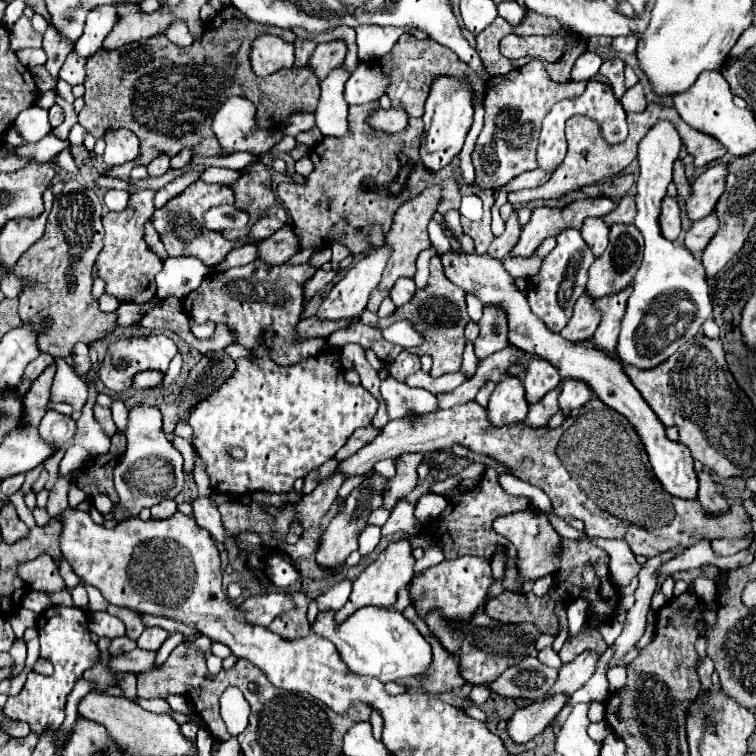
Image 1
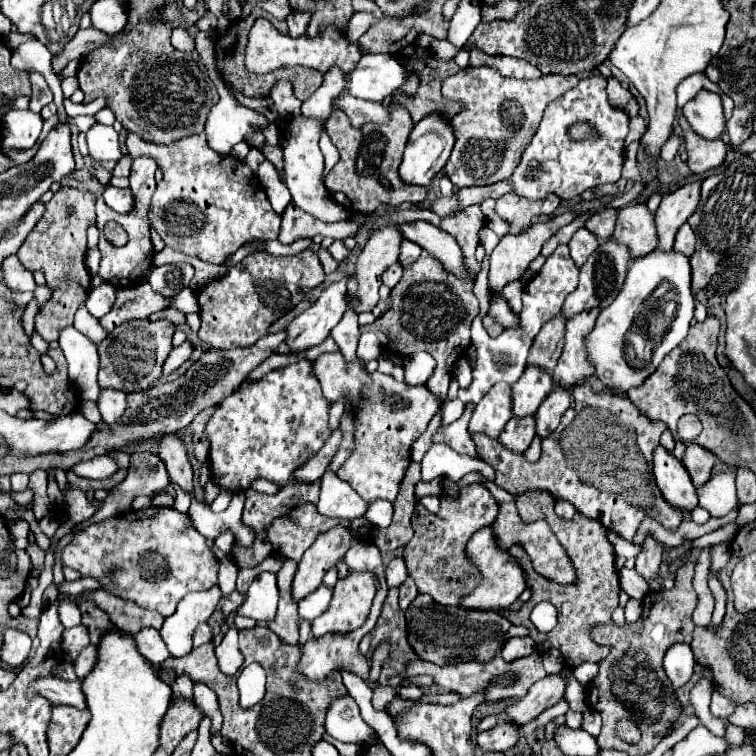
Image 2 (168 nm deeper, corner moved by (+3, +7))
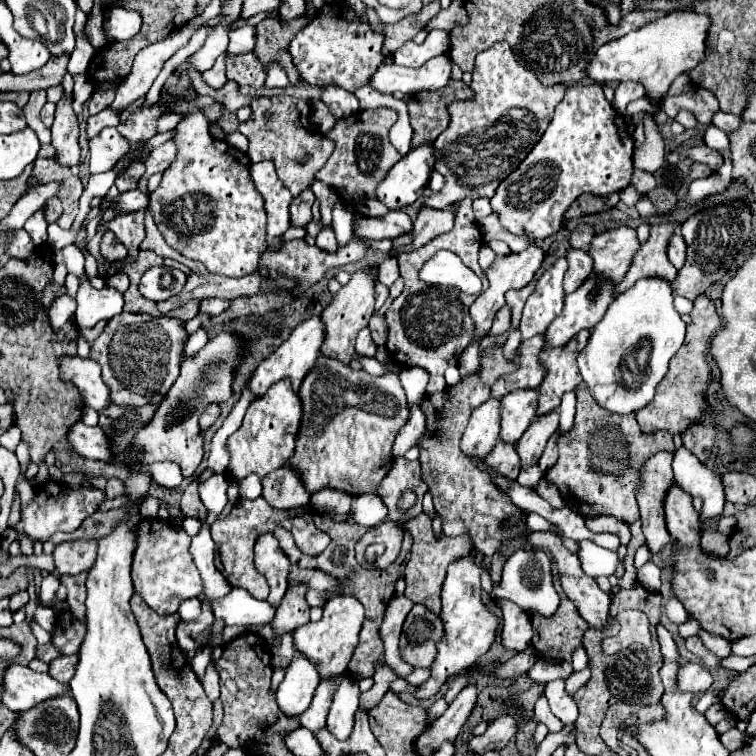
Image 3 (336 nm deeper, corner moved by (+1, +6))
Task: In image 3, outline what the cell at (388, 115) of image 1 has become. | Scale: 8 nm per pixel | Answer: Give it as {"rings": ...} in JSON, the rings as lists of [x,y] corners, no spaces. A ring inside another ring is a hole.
{"rings":[[[327,86],[321,98],[327,104],[327,108],[331,112],[335,112],[335,118],[345,118],[345,116],[351,116],[361,110],[355,94],[347,92],[343,88],[337,88],[337,86]]]}

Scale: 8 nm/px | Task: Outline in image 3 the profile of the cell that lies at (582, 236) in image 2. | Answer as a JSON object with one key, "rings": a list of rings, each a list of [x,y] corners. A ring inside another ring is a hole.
{"rings":[[[571,248],[569,254],[567,254],[567,262],[569,262],[569,270],[567,270],[563,282],[565,282],[565,290],[573,292],[583,284],[587,274],[591,274],[593,258],[591,258],[591,254],[587,250]]]}

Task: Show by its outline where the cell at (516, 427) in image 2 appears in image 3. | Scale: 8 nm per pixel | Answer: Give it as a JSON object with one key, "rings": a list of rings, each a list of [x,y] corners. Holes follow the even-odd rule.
{"rings":[[[499,440],[497,446],[491,450],[491,454],[485,456],[485,462],[491,464],[493,468],[497,468],[507,478],[517,478],[519,476],[519,468],[521,468],[519,462],[521,460],[519,460],[515,444]]]}

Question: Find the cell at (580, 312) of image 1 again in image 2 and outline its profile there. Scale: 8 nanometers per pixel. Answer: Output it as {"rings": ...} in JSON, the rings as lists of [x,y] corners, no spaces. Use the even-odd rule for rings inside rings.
{"rings":[[[557,315],[553,321],[547,321],[533,341],[527,365],[537,365],[539,369],[547,369],[547,373],[551,375],[561,355],[563,335],[565,335],[565,319],[561,315]]]}

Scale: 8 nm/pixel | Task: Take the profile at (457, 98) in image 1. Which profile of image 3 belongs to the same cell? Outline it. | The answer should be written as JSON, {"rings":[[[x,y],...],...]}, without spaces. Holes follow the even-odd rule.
{"rings":[[[423,142],[423,146],[417,146],[409,150],[387,174],[387,178],[379,184],[379,200],[387,204],[391,210],[399,210],[407,204],[413,204],[423,190],[429,186],[429,176],[435,168],[435,146]]]}

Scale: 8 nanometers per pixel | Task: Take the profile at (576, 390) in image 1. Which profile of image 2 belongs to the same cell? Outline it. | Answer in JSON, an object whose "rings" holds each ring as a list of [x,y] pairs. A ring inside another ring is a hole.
{"rings":[[[555,387],[547,395],[547,399],[541,403],[539,411],[535,413],[535,435],[541,439],[549,437],[549,433],[553,433],[553,429],[557,429],[561,415],[565,413],[565,409],[569,409],[569,405],[571,405],[569,391]]]}

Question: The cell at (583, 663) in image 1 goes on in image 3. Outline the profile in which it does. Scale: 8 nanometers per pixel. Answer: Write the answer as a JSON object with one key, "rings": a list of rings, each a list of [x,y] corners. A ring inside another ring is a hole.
{"rings":[[[503,714],[489,722],[489,728],[483,736],[475,736],[469,742],[469,748],[477,754],[485,754],[489,750],[501,750],[515,734],[517,734],[517,716],[515,714]]]}

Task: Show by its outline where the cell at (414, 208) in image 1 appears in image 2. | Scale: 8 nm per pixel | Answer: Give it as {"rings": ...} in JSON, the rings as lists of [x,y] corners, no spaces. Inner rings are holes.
{"rings":[[[397,225],[377,229],[367,245],[363,247],[361,255],[355,263],[355,279],[357,279],[357,299],[359,305],[355,307],[355,313],[371,311],[379,301],[379,287],[381,287],[381,273],[393,265],[399,257],[399,245],[403,237],[397,229]]]}

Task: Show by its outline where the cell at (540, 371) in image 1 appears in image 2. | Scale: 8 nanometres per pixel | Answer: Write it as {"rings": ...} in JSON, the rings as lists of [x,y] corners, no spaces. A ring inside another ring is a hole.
{"rings":[[[527,367],[525,373],[519,377],[519,381],[511,387],[513,395],[513,417],[527,417],[535,415],[541,401],[547,397],[549,391],[553,391],[551,377],[539,369],[539,367]]]}

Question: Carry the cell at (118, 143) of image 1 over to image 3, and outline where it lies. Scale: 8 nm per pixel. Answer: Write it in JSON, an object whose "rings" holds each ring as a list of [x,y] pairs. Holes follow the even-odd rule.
{"rings":[[[195,112],[177,124],[173,142],[177,146],[177,158],[163,174],[163,182],[155,192],[151,192],[149,200],[149,212],[165,242],[183,256],[199,260],[209,272],[233,278],[253,274],[257,270],[259,256],[267,248],[267,212],[263,198],[249,176],[249,158],[231,144],[213,138],[207,118],[201,112]]]}

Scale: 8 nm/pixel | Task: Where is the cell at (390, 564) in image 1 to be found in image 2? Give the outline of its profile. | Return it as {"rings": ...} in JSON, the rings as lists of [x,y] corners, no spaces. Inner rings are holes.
{"rings":[[[351,573],[337,581],[329,607],[311,623],[311,635],[351,633],[359,629],[371,609],[375,597],[375,577],[371,573]]]}

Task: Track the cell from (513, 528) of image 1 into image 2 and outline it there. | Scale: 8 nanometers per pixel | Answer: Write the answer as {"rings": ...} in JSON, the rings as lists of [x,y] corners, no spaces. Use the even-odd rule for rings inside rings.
{"rings":[[[483,527],[471,537],[471,541],[467,543],[465,555],[479,569],[483,579],[471,593],[461,597],[459,607],[463,607],[463,609],[493,609],[493,611],[509,609],[517,601],[517,597],[525,591],[525,573],[523,573],[523,569],[515,563],[515,559],[511,559],[507,555],[507,551],[501,551],[497,547],[491,527]]]}

